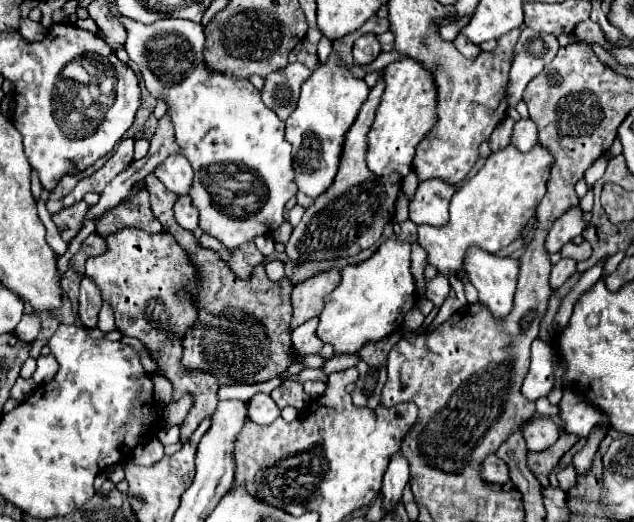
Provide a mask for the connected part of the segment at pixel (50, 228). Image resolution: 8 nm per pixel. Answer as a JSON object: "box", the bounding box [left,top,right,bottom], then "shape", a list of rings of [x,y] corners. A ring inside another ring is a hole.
{"box":[37,199,68,258],"shape":[[[41,199],[37,202],[37,210],[39,217],[46,228],[46,241],[55,251],[57,258],[59,258],[67,251],[68,244],[62,240],[58,228],[46,209],[45,202]]]}

